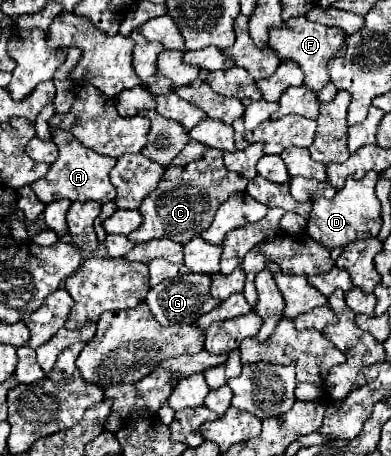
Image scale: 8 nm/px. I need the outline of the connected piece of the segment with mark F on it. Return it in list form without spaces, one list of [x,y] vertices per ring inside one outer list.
[[[300,17],[284,21],[284,27],[276,27],[276,31],[272,31],[270,35],[270,47],[276,51],[280,61],[294,61],[296,65],[300,65],[300,69],[304,71],[304,87],[320,93],[330,83],[330,75],[326,69],[328,61],[336,55],[344,55],[346,51],[344,39],[346,33],[340,27],[326,27],[320,23],[312,23],[306,17]]]

